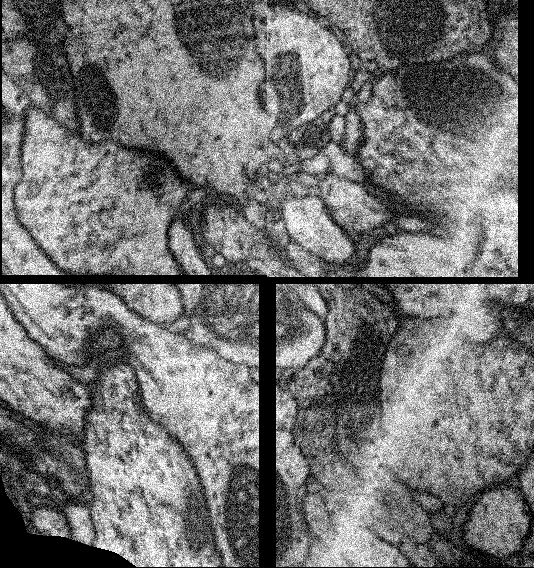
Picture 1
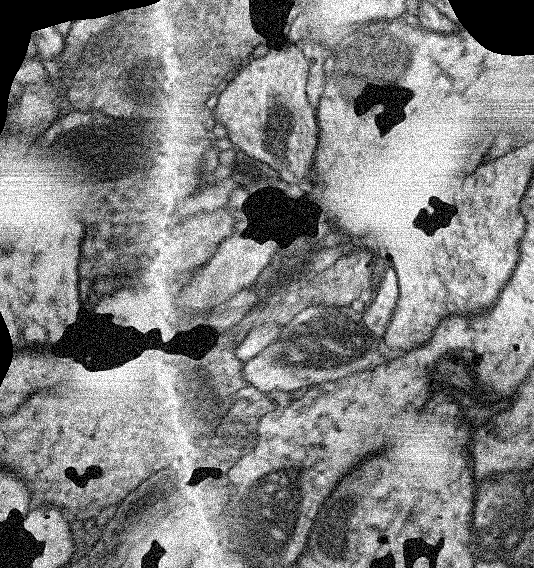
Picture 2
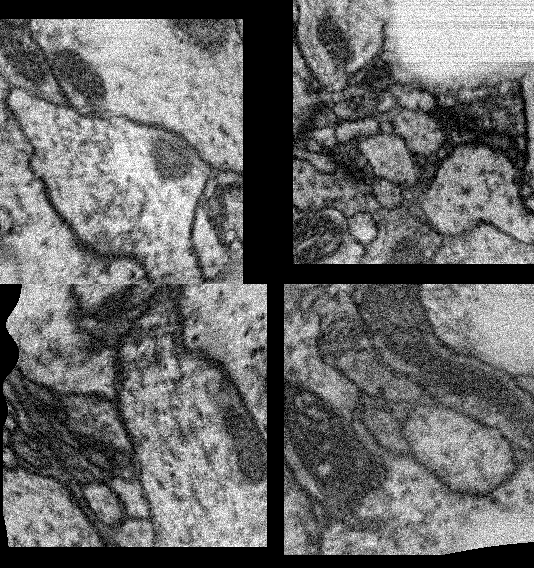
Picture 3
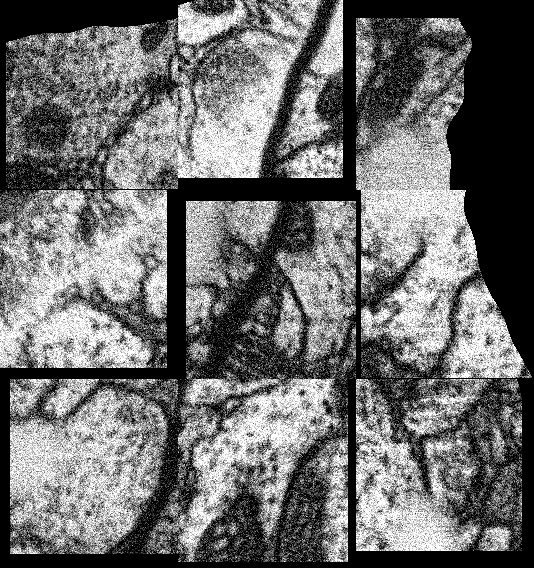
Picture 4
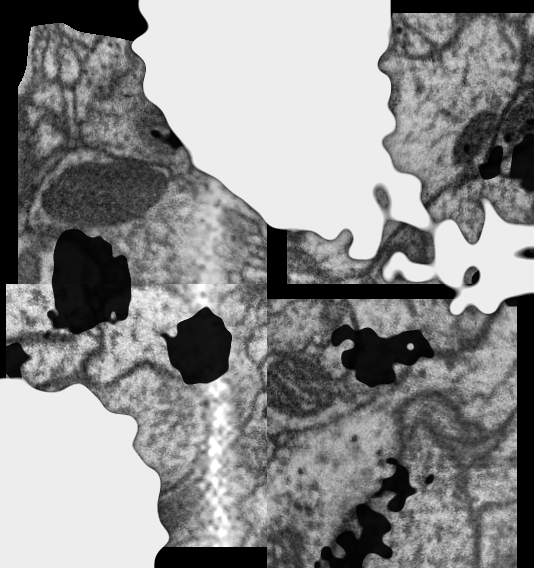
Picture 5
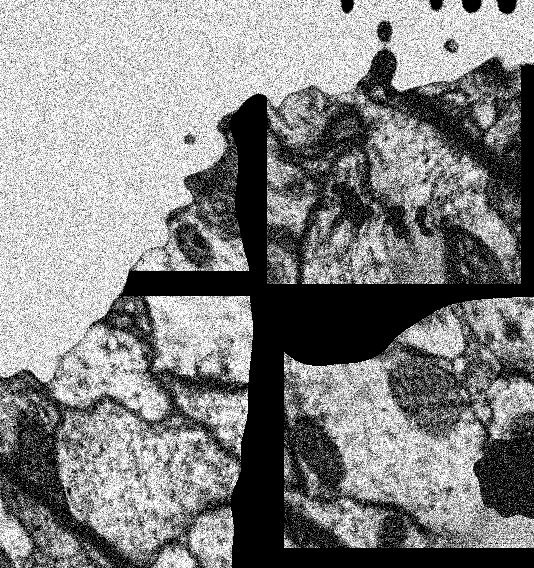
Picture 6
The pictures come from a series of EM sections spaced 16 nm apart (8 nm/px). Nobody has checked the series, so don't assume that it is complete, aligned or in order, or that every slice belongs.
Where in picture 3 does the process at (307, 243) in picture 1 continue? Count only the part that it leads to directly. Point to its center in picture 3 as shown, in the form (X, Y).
(387, 156)

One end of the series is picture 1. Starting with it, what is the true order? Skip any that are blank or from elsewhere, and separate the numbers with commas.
1, 6, 2, 3, 5, 4

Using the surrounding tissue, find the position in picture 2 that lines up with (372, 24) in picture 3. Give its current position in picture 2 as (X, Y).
(236, 120)

